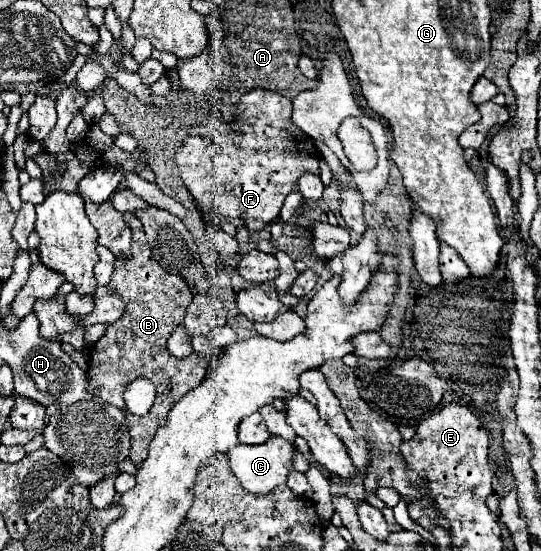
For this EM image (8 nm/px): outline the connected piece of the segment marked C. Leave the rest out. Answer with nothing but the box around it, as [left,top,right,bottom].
[228,436,294,494]

